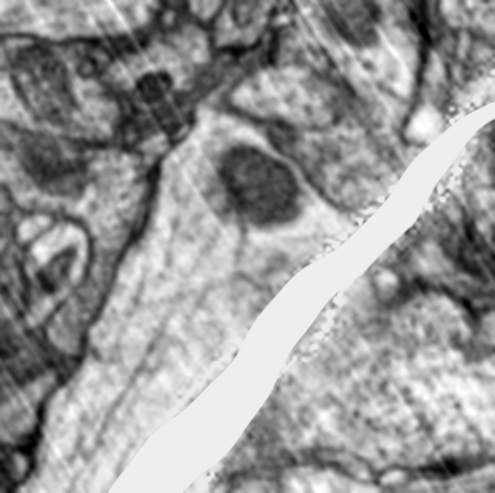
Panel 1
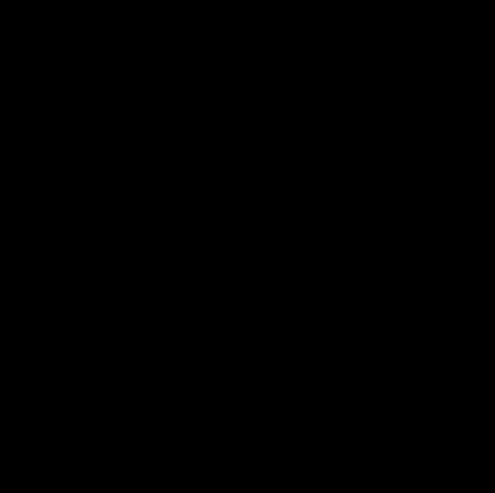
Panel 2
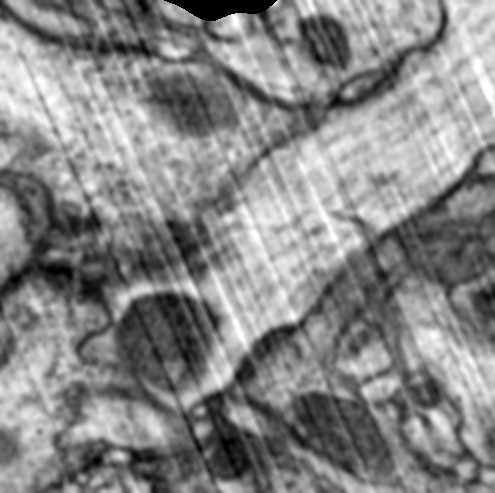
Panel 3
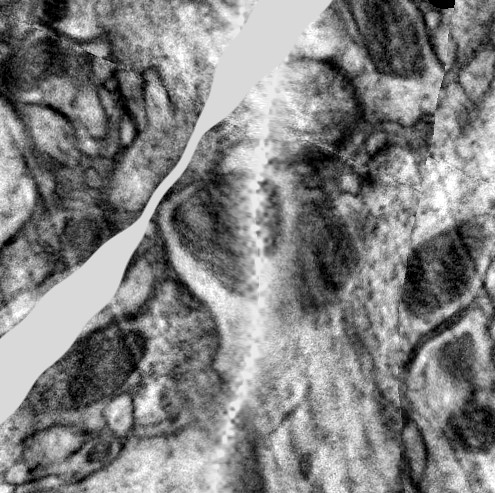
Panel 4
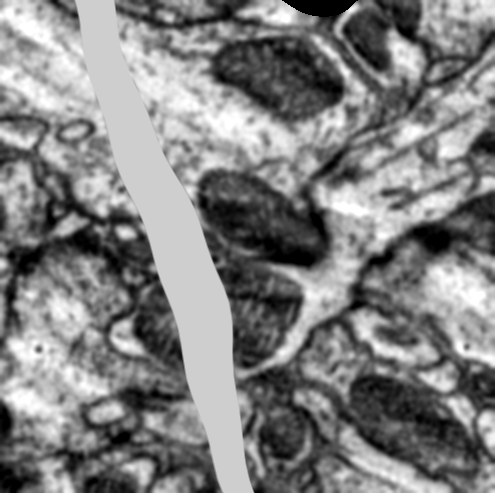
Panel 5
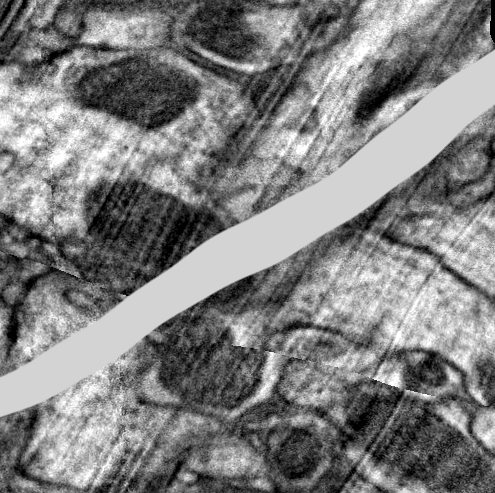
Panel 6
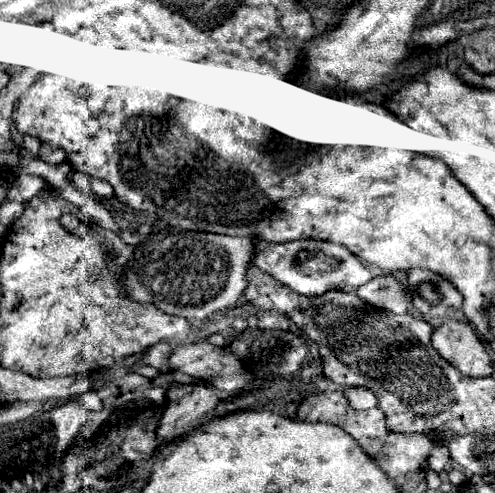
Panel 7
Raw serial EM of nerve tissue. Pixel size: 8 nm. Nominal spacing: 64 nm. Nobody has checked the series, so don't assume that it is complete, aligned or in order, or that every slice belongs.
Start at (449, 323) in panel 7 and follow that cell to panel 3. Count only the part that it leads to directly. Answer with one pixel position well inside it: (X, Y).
(417, 435)

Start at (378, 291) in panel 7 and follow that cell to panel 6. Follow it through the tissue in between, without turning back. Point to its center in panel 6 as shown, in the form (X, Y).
(387, 375)

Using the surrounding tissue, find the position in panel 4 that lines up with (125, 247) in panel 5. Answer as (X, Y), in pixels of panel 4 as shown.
(333, 175)

